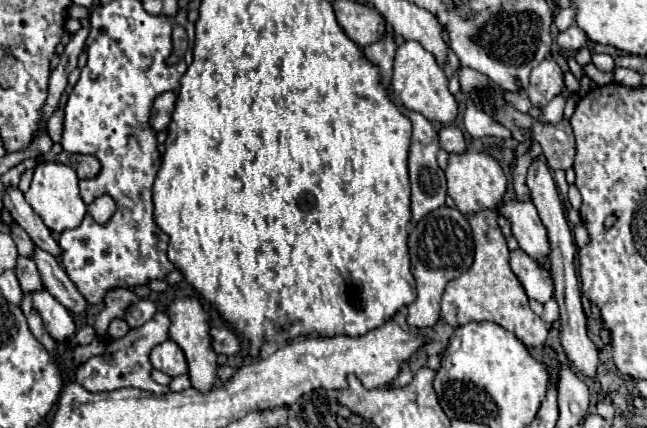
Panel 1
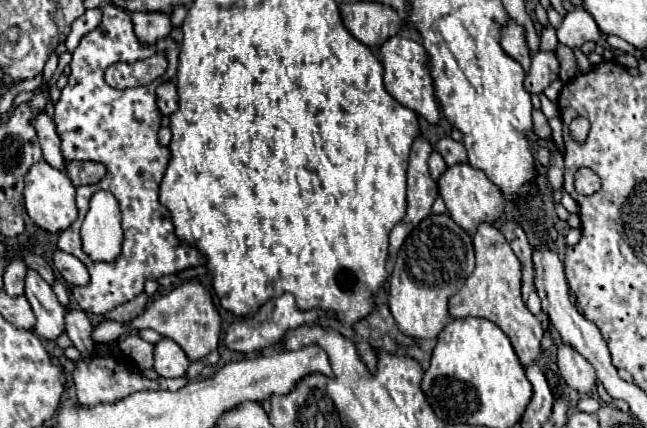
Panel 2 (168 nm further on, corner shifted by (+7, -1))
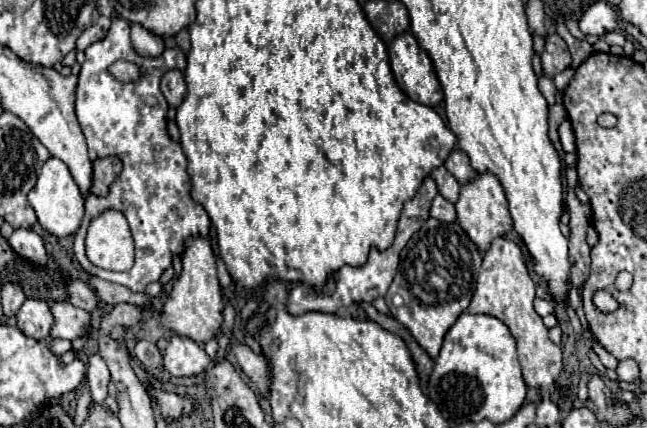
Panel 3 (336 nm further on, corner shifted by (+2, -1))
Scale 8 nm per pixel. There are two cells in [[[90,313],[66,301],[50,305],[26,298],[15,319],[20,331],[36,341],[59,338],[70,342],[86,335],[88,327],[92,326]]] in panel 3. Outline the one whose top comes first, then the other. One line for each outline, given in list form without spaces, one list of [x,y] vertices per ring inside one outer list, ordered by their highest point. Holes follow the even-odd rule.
[[[26,298],[15,316],[20,331],[36,341],[48,341],[55,317],[46,301]]]
[[[66,301],[50,306],[55,317],[54,326],[50,331],[50,339],[66,339],[70,342],[84,337],[88,327],[92,326],[91,311],[74,307],[72,303]]]

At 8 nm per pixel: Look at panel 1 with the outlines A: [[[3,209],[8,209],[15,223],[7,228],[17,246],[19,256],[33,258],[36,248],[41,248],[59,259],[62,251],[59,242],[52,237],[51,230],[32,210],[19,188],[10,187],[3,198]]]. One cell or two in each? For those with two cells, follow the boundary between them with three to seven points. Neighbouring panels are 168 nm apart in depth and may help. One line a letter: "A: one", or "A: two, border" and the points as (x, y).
A: two, border (15, 223), (26, 232), (36, 247)

